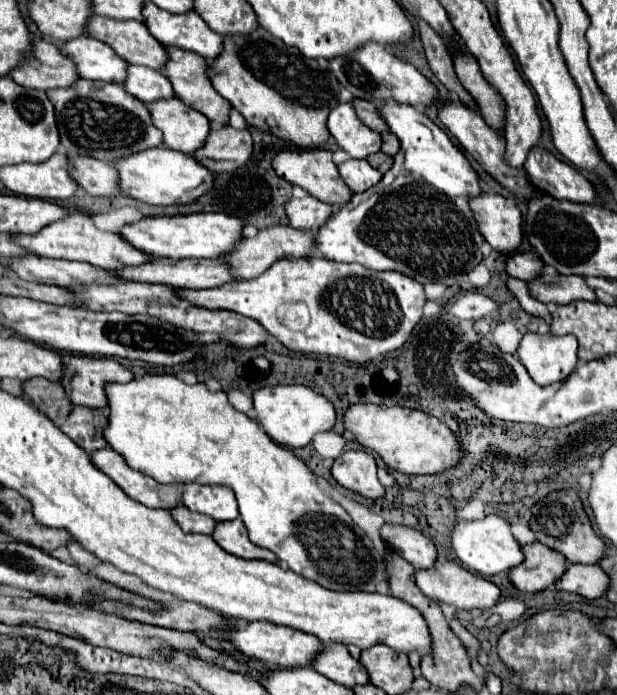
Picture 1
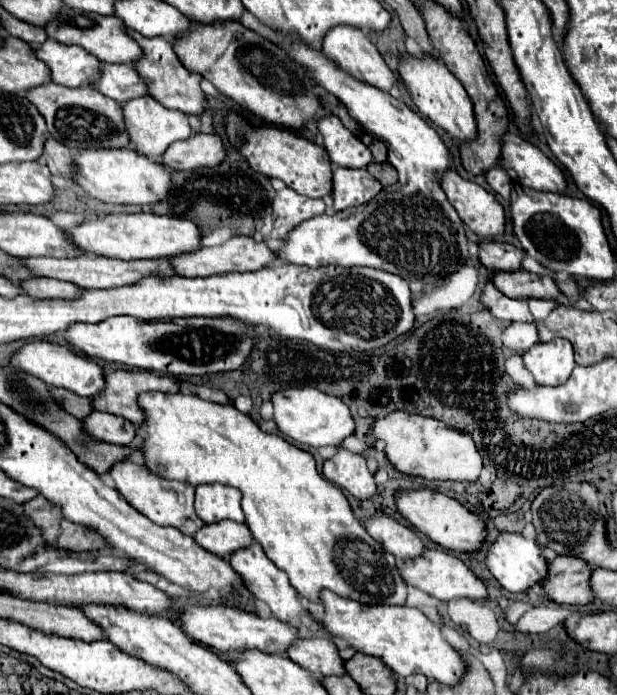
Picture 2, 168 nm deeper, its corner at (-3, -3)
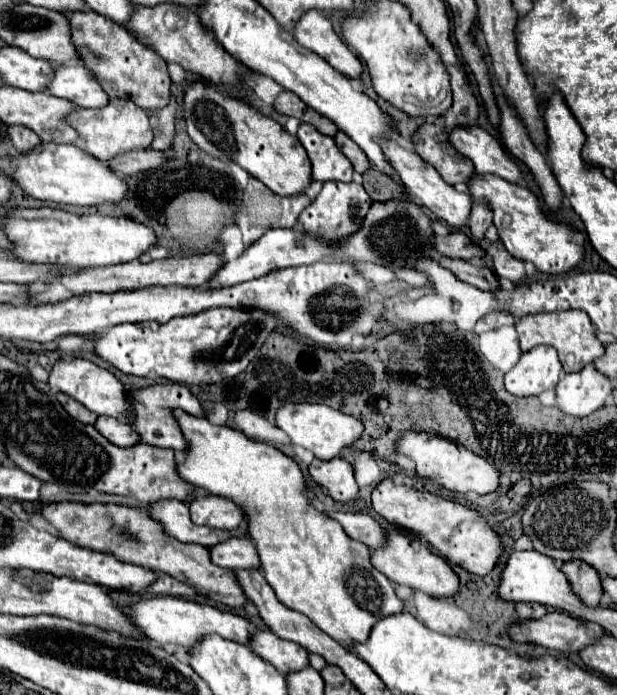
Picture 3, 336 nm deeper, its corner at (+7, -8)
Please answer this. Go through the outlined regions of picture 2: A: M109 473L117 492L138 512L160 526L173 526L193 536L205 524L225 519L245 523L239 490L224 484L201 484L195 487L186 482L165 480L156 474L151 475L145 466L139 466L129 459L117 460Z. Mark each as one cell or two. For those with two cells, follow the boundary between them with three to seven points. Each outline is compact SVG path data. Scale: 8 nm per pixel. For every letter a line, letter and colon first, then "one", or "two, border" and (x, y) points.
A: two, border (195, 487), (194, 512), (205, 523)

